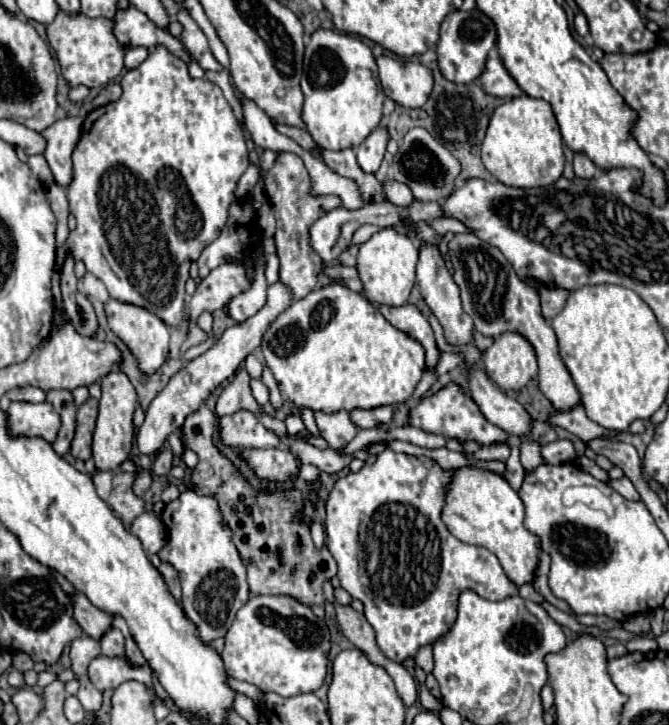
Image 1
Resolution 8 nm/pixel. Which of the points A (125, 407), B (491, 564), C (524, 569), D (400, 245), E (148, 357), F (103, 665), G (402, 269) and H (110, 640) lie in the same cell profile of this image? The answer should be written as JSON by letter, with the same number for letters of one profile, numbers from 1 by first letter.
{"A":1,"B":2,"C":3,"D":4,"E":5,"F":6,"G":4,"H":7}

